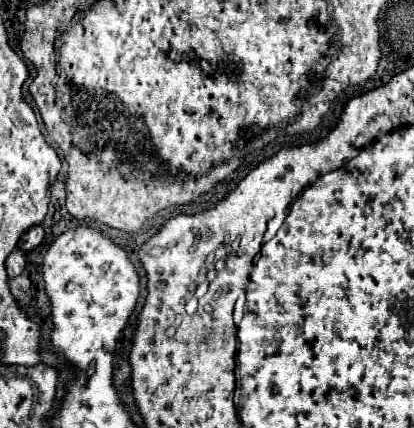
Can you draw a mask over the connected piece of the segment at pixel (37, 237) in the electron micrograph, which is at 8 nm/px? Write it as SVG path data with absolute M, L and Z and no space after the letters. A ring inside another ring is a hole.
M33 225L29 231L25 231L25 233L23 233L23 237L19 239L17 247L19 247L19 249L23 249L23 251L27 253L27 251L35 249L41 241L43 241L43 227L41 227L41 225Z

